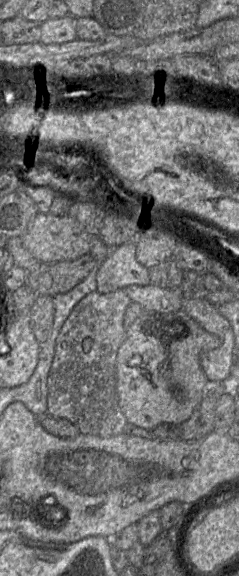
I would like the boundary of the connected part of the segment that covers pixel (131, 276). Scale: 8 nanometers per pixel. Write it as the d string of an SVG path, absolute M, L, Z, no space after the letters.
M135 241L110 250L96 275L97 291L110 293L130 285L150 284L149 269L136 259Z

